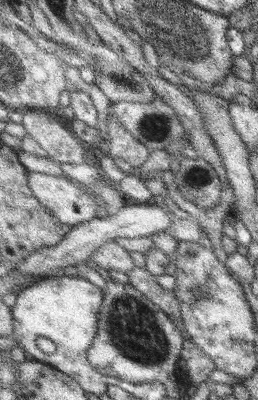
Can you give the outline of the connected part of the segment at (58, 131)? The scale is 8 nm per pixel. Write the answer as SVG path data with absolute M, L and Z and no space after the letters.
M25 111L22 125L27 133L48 152L48 157L63 163L86 163L87 146L81 142L70 125L55 119L50 111Z

